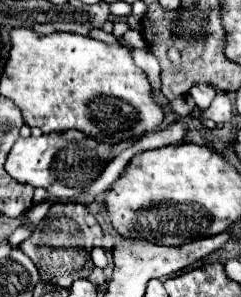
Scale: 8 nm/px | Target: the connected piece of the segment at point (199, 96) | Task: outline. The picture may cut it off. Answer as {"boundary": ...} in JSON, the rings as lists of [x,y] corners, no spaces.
{"boundary":[[[199,84],[199,86],[193,86],[189,94],[193,96],[193,100],[195,100],[195,104],[197,104],[199,108],[207,108],[207,106],[211,104],[211,100],[215,98],[217,90],[215,90],[213,86],[207,86],[207,84]]]}

